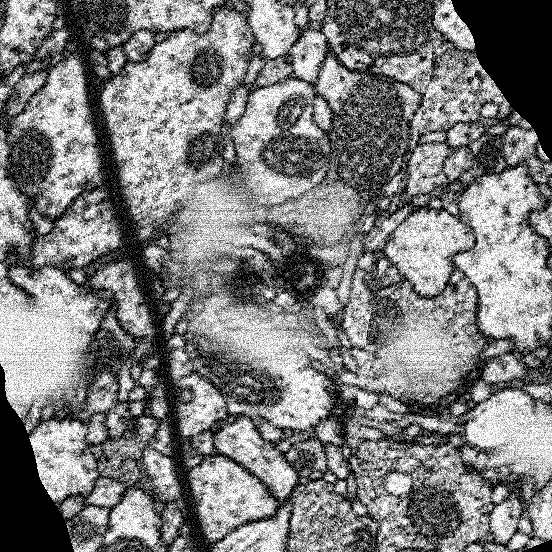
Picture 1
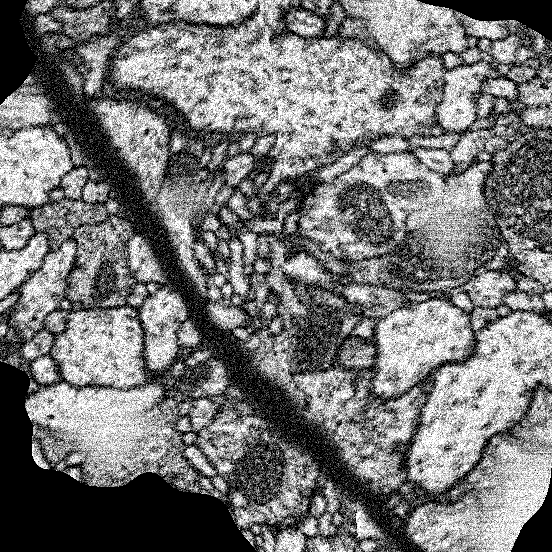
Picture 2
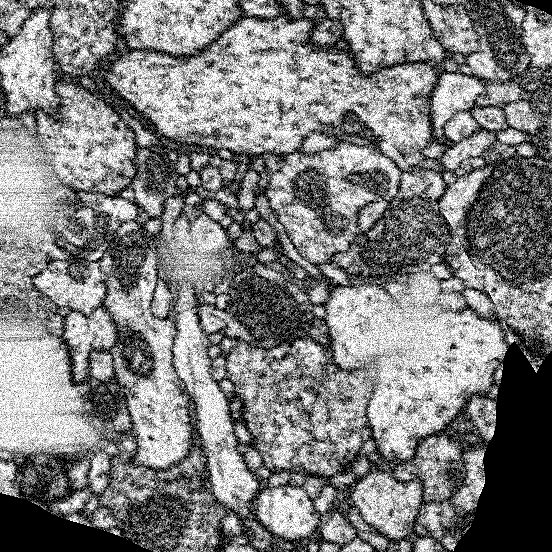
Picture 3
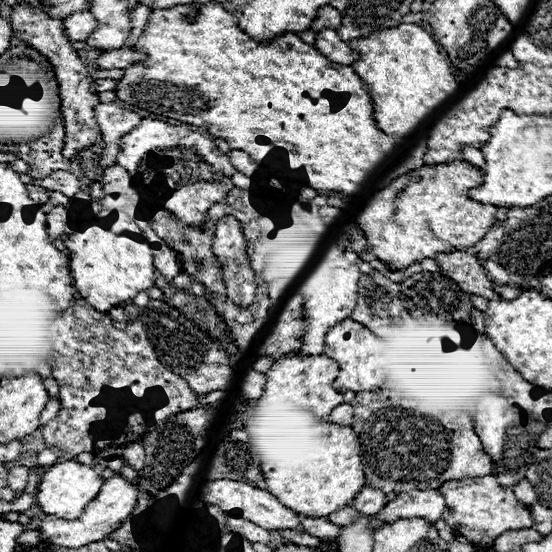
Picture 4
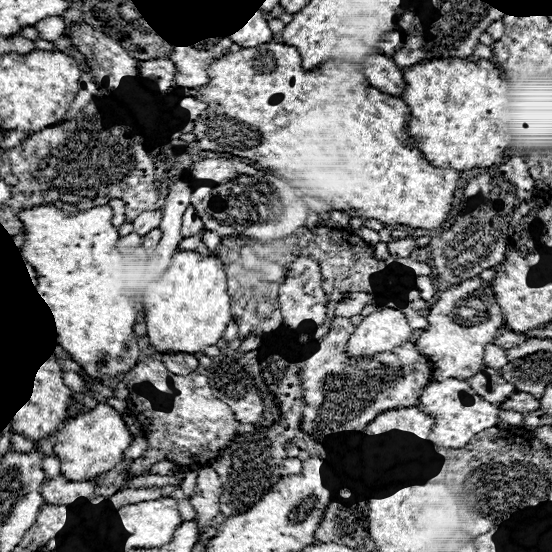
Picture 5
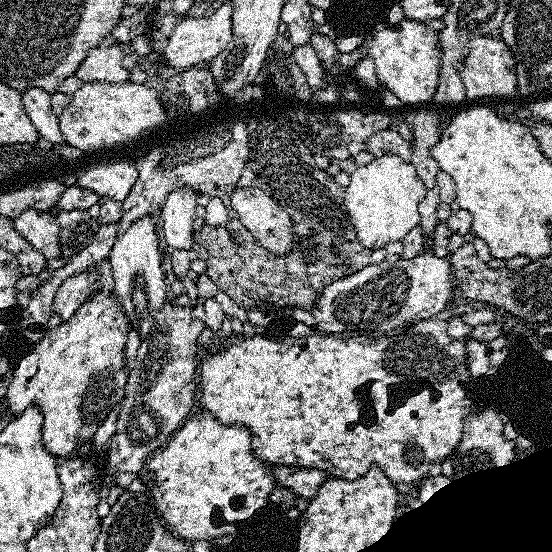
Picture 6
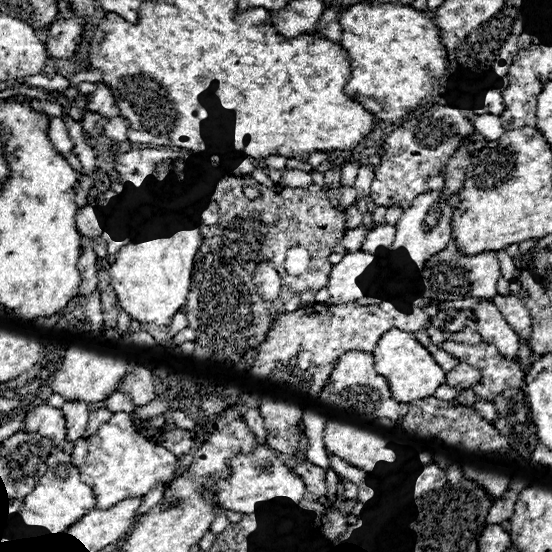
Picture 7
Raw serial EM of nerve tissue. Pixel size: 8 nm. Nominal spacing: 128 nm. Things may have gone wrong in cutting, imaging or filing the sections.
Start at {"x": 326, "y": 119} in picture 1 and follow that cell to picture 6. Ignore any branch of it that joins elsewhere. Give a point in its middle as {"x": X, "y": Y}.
{"x": 412, "y": 245}

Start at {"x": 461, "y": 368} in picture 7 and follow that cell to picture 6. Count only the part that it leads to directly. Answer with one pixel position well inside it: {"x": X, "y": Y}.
{"x": 43, "y": 194}

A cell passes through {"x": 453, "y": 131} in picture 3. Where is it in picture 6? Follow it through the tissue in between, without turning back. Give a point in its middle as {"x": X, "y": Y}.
{"x": 477, "y": 354}

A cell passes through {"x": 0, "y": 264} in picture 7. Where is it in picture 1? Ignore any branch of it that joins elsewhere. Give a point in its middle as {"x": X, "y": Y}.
{"x": 516, "y": 289}

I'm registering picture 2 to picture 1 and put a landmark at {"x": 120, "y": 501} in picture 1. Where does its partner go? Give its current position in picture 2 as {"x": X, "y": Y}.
{"x": 22, "y": 255}

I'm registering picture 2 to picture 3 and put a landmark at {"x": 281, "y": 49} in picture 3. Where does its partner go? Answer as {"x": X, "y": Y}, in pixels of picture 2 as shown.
{"x": 330, "y": 68}

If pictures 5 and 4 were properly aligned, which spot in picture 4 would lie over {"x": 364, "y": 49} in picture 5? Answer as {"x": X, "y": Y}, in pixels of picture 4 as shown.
{"x": 304, "y": 16}

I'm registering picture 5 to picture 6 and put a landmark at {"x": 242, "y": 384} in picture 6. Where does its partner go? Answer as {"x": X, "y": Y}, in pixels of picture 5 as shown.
{"x": 398, "y": 178}

